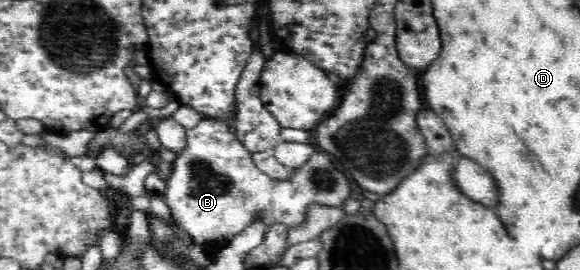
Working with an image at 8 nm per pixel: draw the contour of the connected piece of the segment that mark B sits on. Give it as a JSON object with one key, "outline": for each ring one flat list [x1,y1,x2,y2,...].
{"outline":[[201,119,195,128,186,130,187,144,182,151,177,152,169,178,166,180,166,190,162,198,170,208,170,216,178,226,187,231,196,243,211,243,213,241,229,242,236,234,243,232,255,219,259,219,269,228,272,224,285,224,293,228,299,226,305,219,305,211,310,204,341,206,344,200,351,196,349,180,335,169,327,153,315,152,301,168,293,169,289,180,275,180,261,172,253,162,253,153,229,132,233,119]]}

